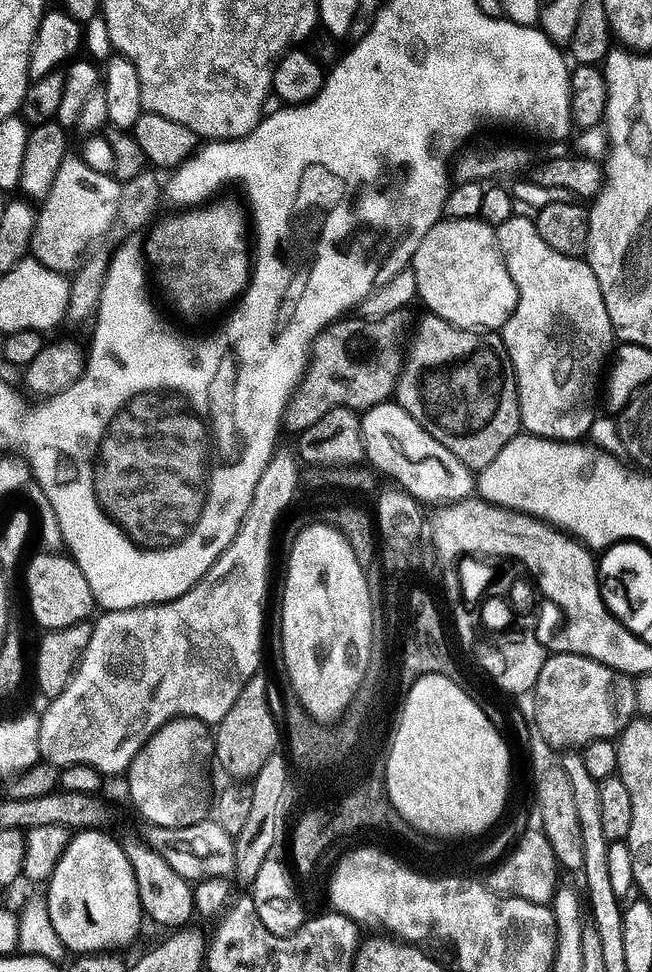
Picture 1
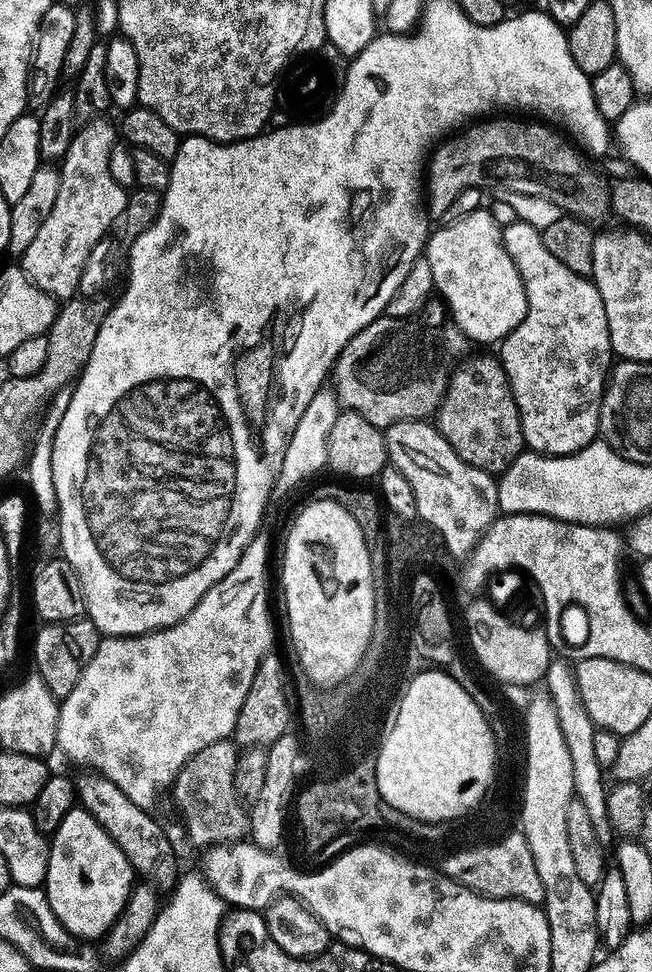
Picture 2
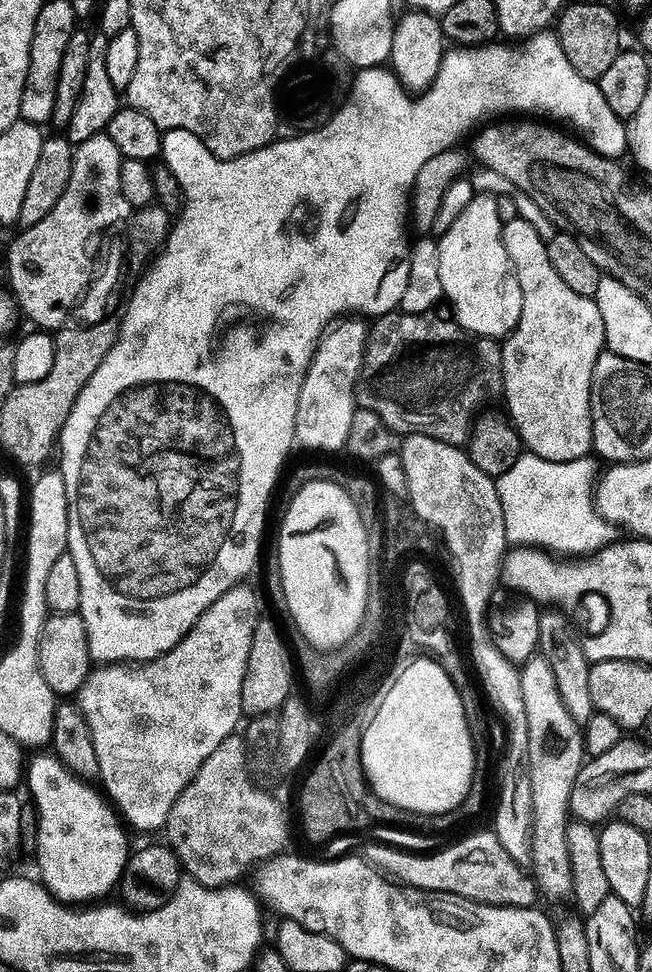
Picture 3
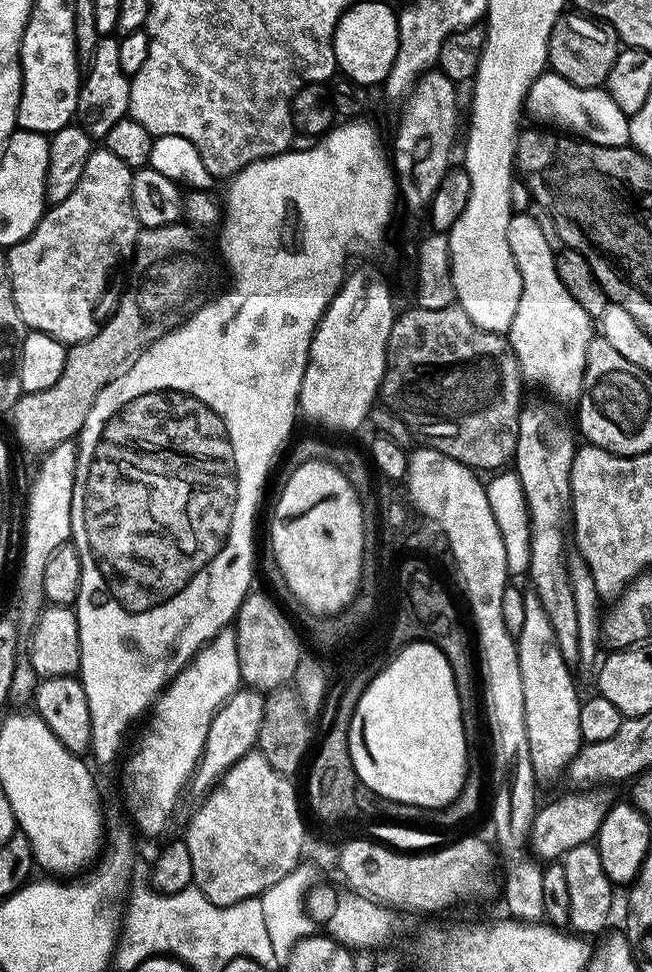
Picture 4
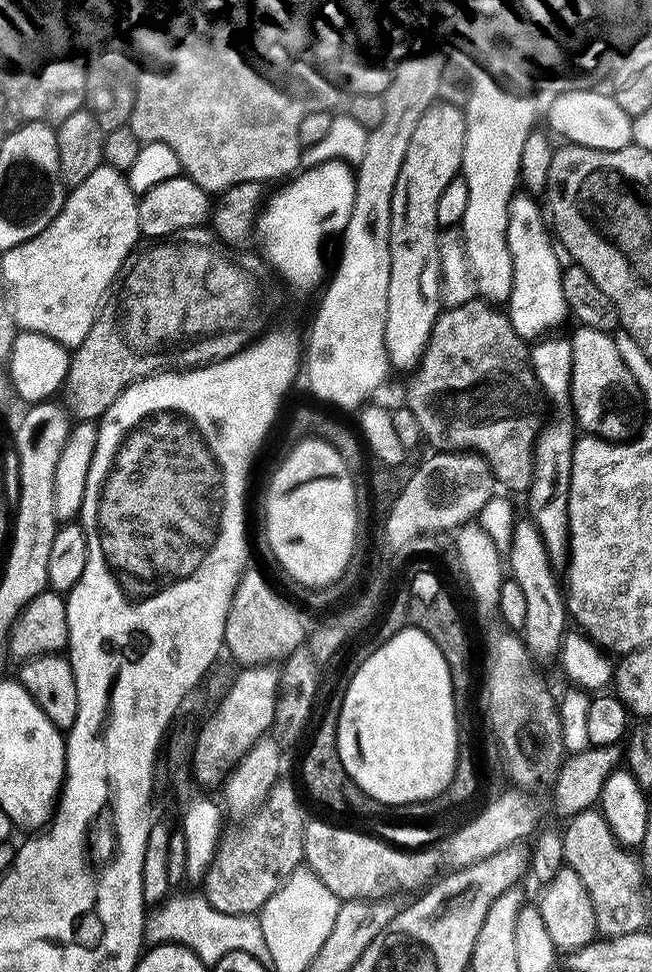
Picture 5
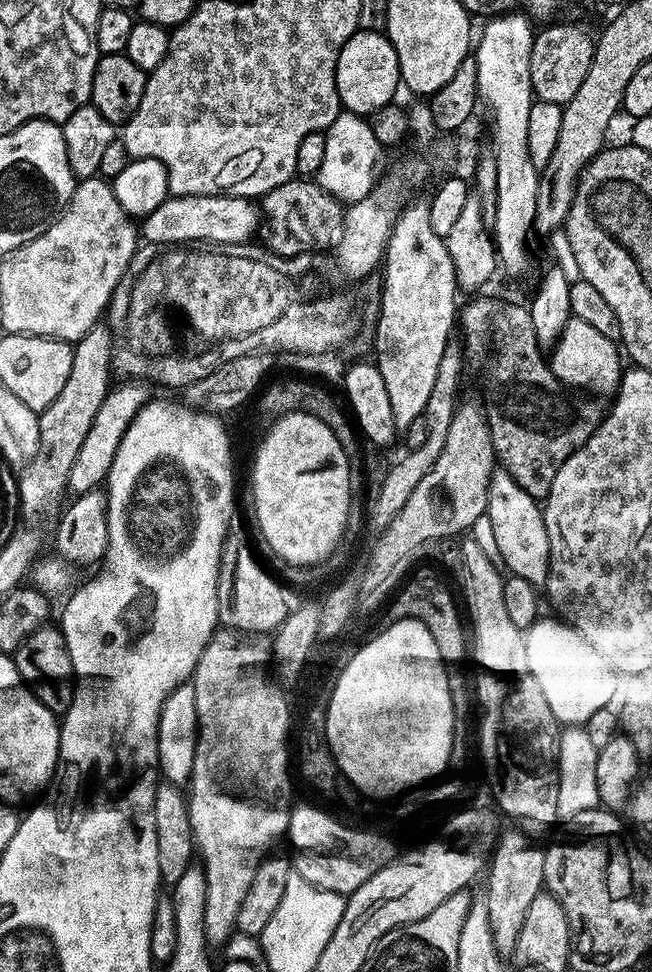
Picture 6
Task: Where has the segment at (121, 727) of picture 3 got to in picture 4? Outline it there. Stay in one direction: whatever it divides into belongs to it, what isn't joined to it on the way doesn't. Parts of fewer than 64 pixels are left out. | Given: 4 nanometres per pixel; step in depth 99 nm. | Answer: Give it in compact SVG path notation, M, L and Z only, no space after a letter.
M235 631L218 633L202 651L193 658L169 684L163 696L153 704L150 715L143 725L144 733L124 768L124 804L136 823L136 828L144 836L160 836L168 828L180 799L189 791L193 776L206 750L215 716L230 702L233 695L242 688L240 663L238 662L238 638Z

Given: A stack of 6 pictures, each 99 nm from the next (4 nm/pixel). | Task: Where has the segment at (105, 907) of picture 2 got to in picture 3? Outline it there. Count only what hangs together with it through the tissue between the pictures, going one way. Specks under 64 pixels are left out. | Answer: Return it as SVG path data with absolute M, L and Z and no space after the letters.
M36 754L26 768L26 788L32 791L31 803L40 812L39 879L58 900L69 906L92 906L121 887L127 870L130 847L125 825L117 809L103 795L95 792L87 780L79 780L54 754Z

